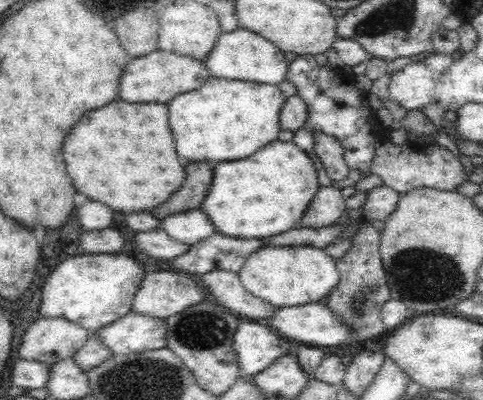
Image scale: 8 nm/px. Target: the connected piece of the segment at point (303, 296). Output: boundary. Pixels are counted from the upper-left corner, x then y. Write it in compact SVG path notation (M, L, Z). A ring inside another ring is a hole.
M268 246L259 248L246 257L239 268L242 286L252 295L275 307L293 307L314 303L338 284L340 275L334 257L325 249L302 246Z

